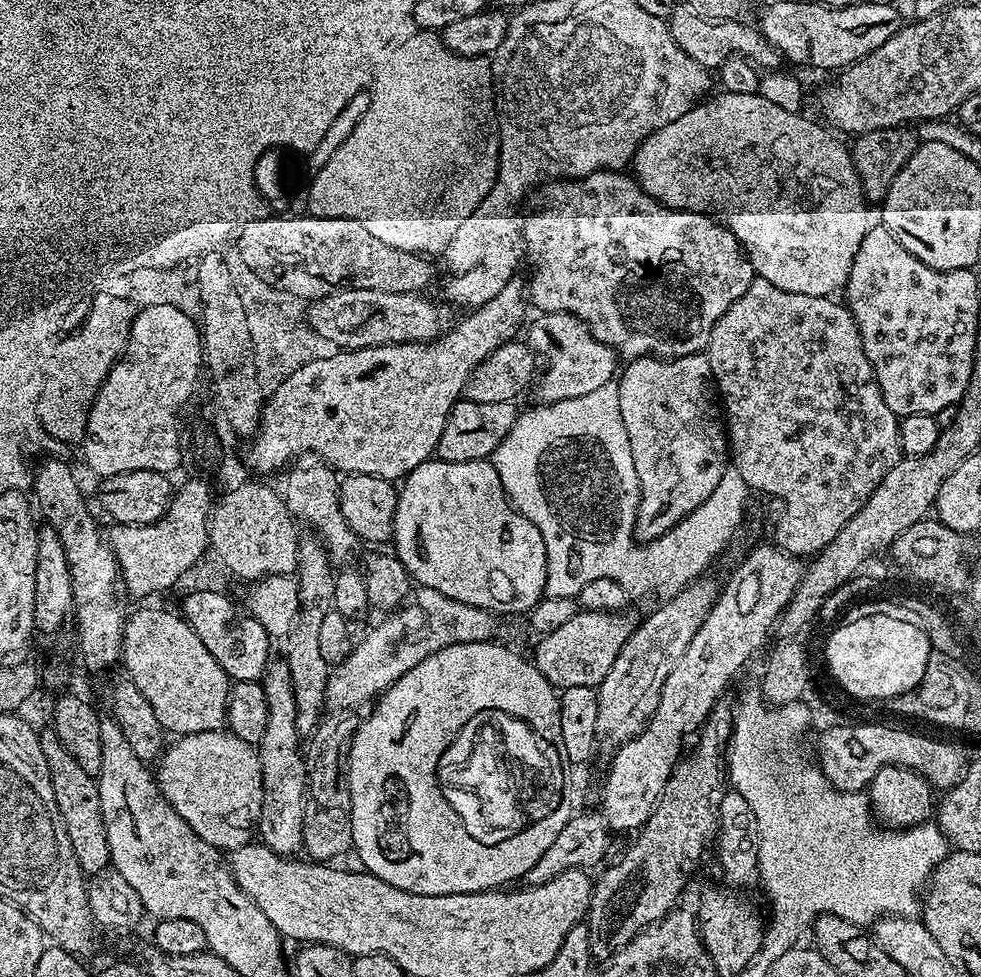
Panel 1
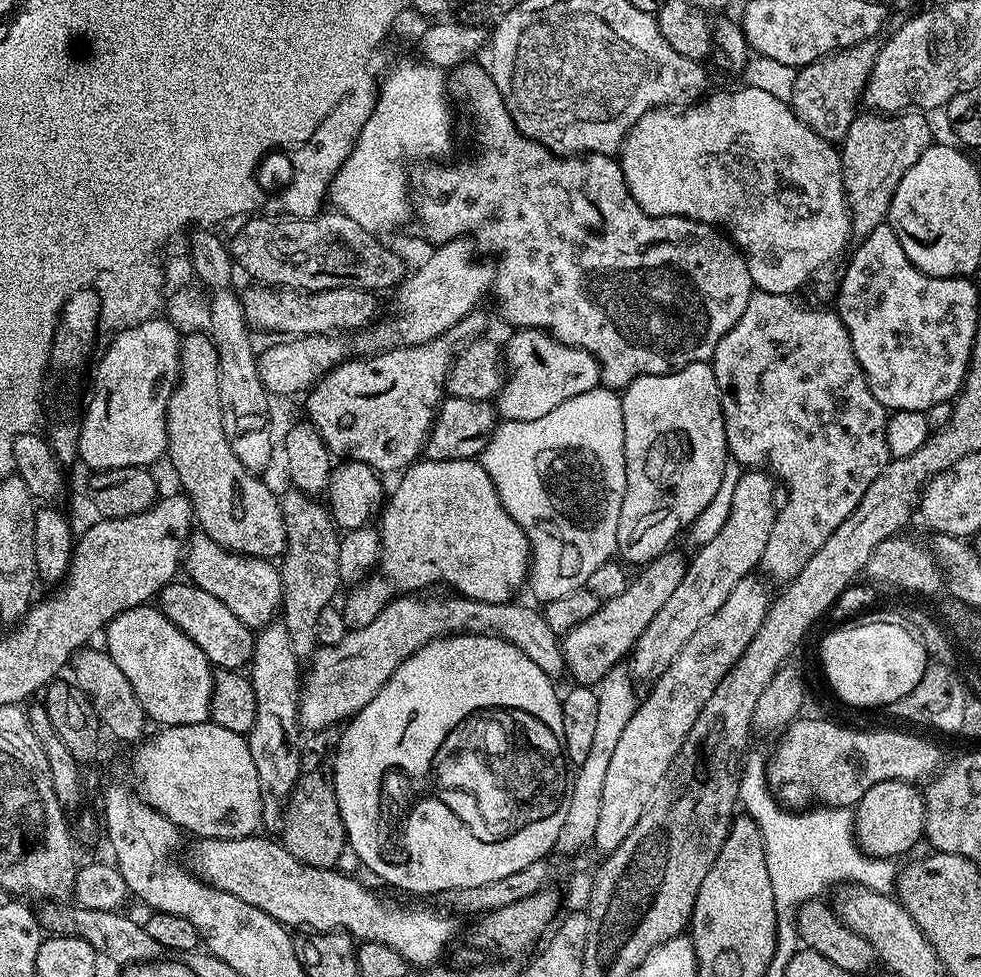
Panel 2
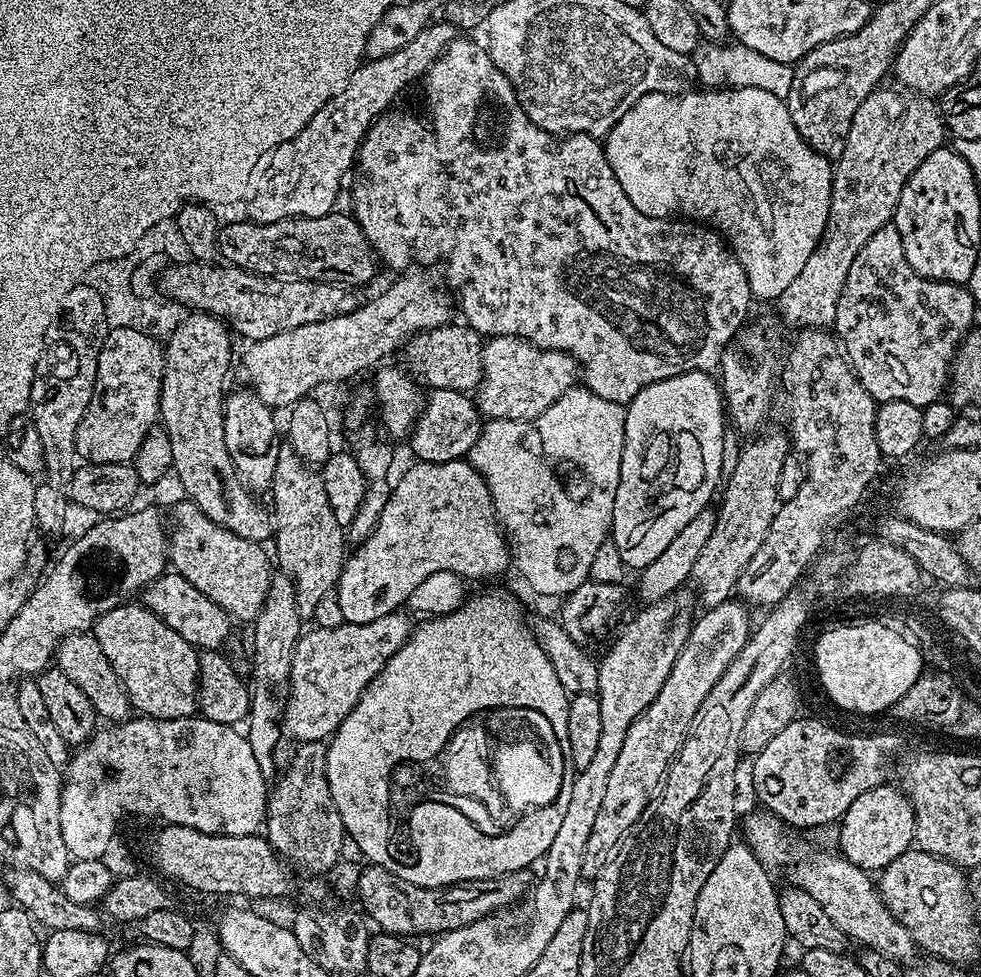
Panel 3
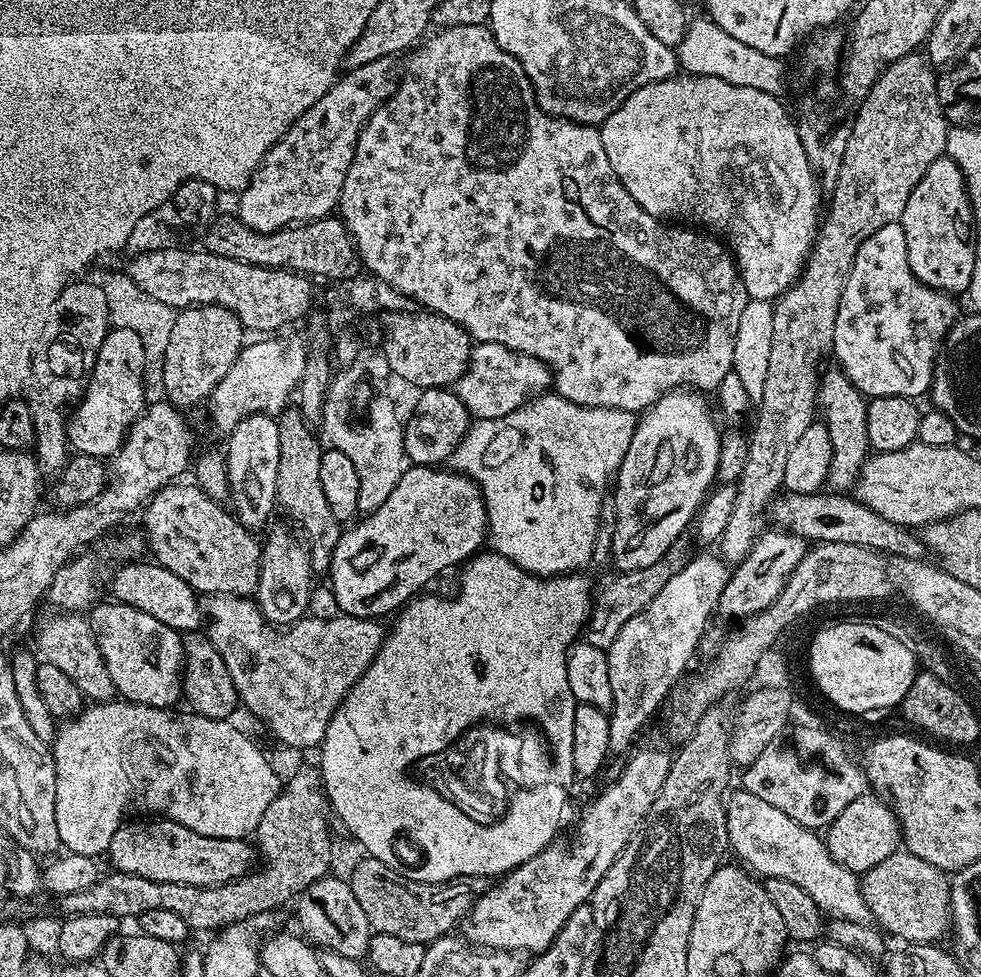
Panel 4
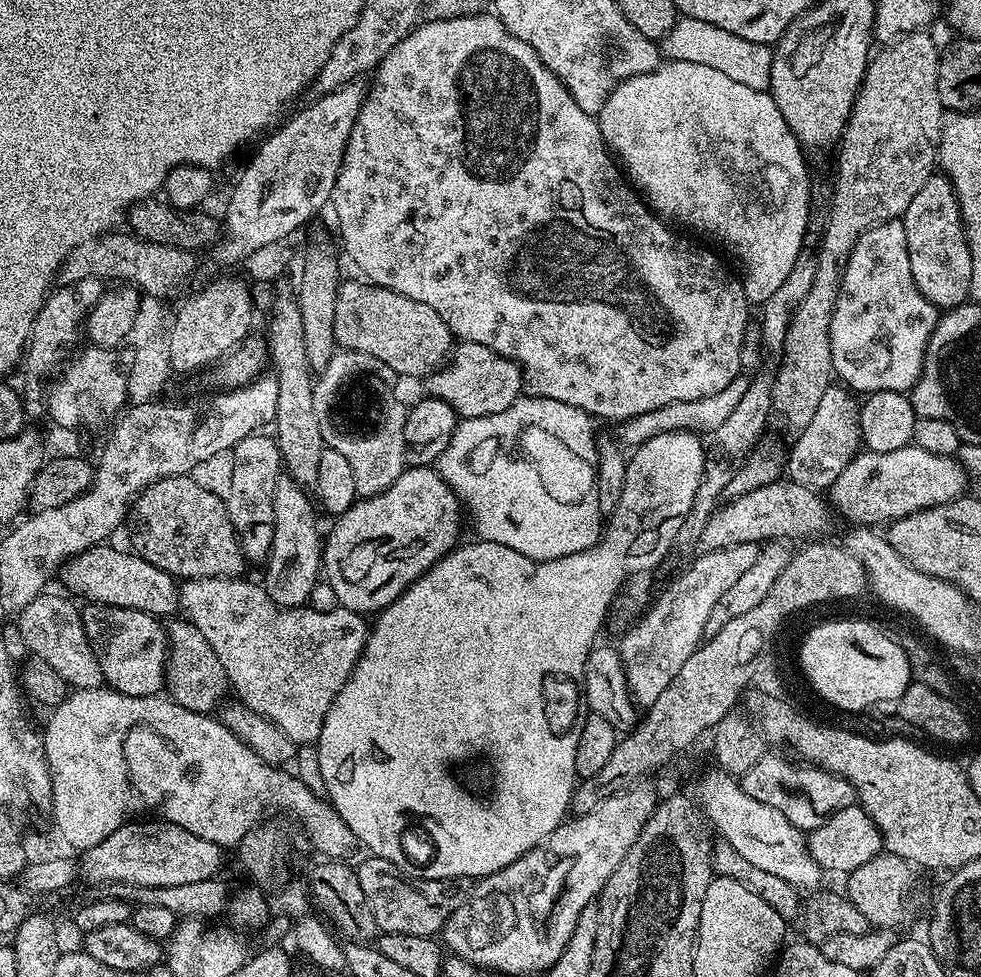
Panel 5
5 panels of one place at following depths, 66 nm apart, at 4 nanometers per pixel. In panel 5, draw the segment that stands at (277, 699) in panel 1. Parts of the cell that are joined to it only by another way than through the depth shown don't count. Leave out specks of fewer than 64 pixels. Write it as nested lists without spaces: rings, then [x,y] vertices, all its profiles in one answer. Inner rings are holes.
[[[287,474],[280,475],[274,486],[274,542],[262,568],[262,583],[266,594],[280,608],[307,605],[311,590],[322,576],[322,528],[320,532],[316,525],[313,497],[304,492],[307,492],[305,485]]]

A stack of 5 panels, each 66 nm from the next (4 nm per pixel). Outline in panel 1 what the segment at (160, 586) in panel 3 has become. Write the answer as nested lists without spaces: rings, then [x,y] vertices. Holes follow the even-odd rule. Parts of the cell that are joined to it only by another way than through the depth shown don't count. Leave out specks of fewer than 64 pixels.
[[[204,588],[201,592],[192,592],[185,598],[182,615],[190,630],[198,634],[202,646],[206,646],[206,650],[214,654],[218,666],[222,666],[229,681],[259,681],[270,659],[268,651],[271,650],[273,641],[268,631],[253,616],[249,616],[237,601],[236,604],[230,597]]]

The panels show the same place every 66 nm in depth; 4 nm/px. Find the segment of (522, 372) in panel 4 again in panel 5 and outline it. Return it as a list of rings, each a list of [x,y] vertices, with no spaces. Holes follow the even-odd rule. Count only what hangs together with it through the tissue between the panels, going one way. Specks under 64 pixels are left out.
[[[460,342],[455,345],[450,359],[444,367],[427,377],[427,395],[446,402],[457,417],[469,420],[490,414],[502,414],[522,396],[522,373],[519,366],[502,354],[486,346]]]

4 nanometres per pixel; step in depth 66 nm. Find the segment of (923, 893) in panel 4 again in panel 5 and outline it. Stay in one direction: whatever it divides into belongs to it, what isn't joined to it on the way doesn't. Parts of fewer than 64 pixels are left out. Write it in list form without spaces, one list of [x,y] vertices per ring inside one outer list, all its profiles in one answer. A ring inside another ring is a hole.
[[[881,851],[870,862],[858,866],[858,870],[847,873],[848,901],[866,914],[869,925],[876,930],[896,930],[912,916],[912,891],[916,888],[917,869],[907,860],[898,858],[893,852]]]

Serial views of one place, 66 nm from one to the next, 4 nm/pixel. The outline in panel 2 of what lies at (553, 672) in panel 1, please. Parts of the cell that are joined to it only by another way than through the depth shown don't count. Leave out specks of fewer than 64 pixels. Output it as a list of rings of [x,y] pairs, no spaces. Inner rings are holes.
[[[669,550],[645,565],[637,577],[634,576],[627,586],[627,590],[615,595],[610,600],[603,601],[590,618],[582,621],[569,633],[563,635],[561,648],[563,650],[564,665],[567,673],[577,685],[593,687],[599,685],[600,680],[609,670],[617,667],[631,653],[636,640],[646,630],[646,626],[653,621],[658,610],[666,604],[678,585],[682,582],[687,561],[676,550]]]

